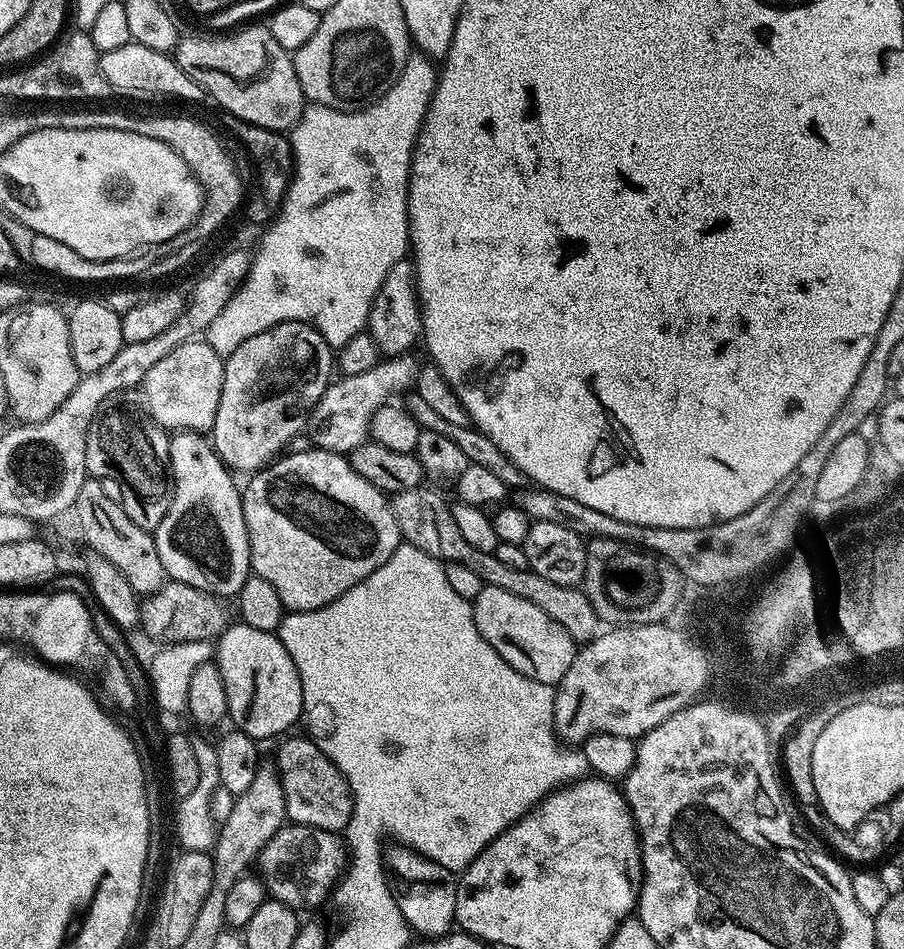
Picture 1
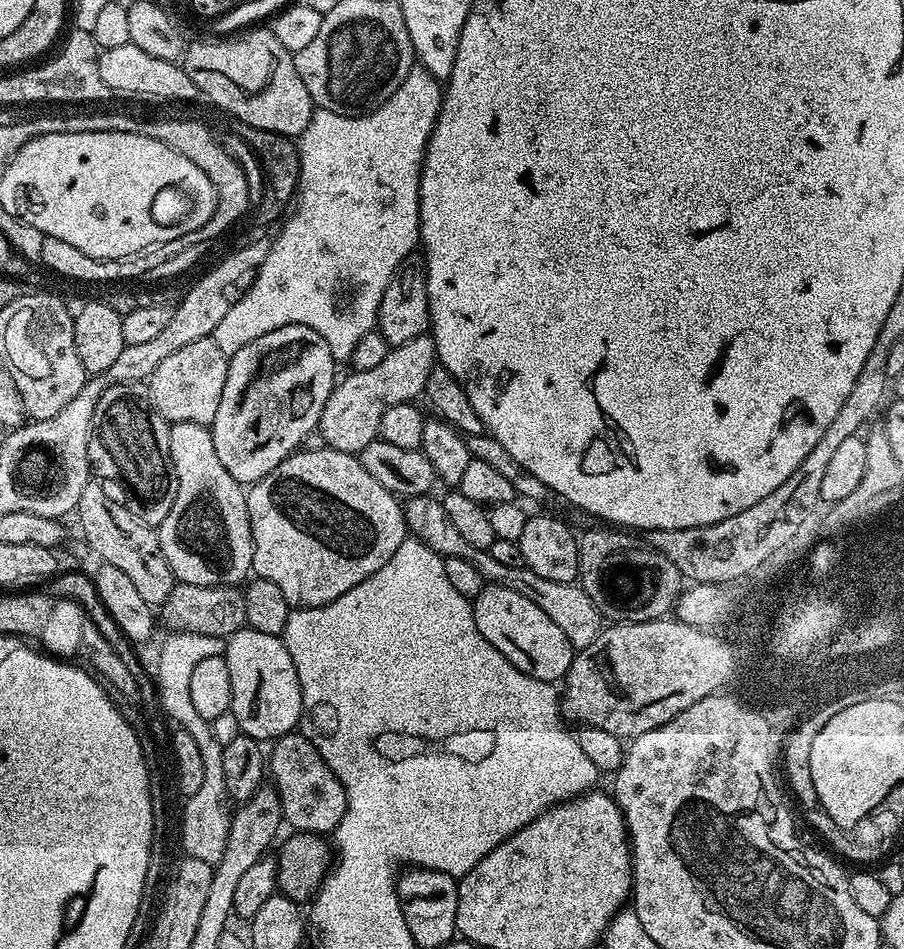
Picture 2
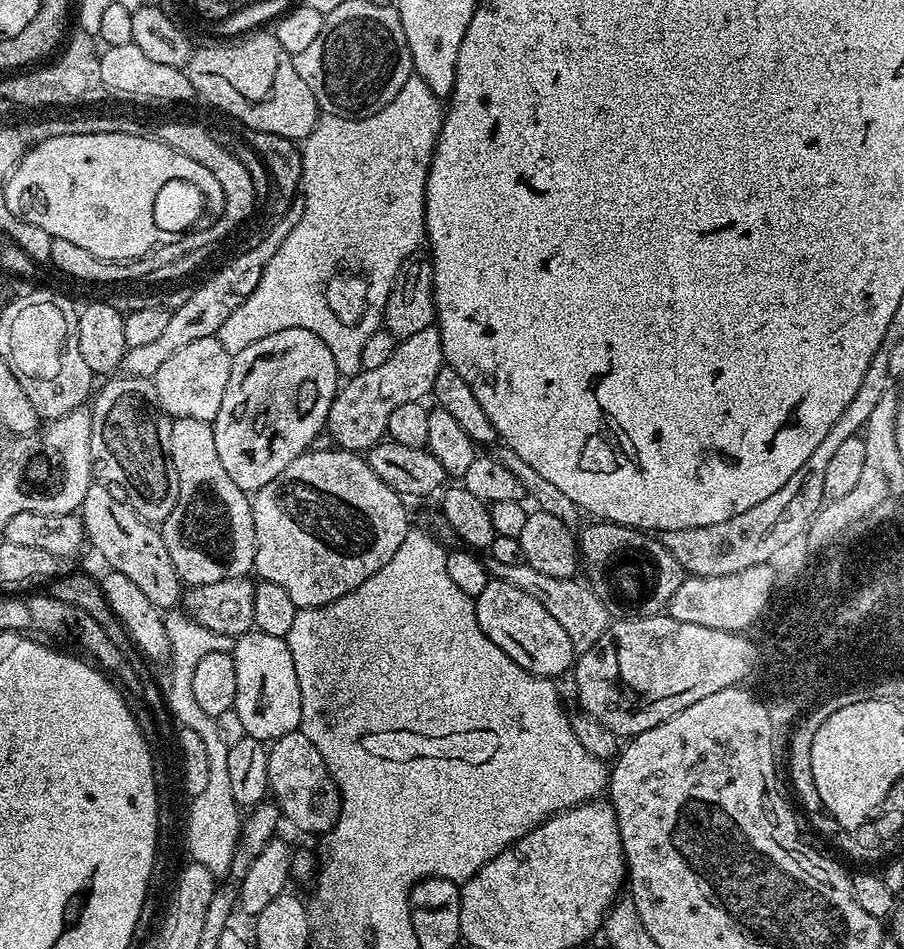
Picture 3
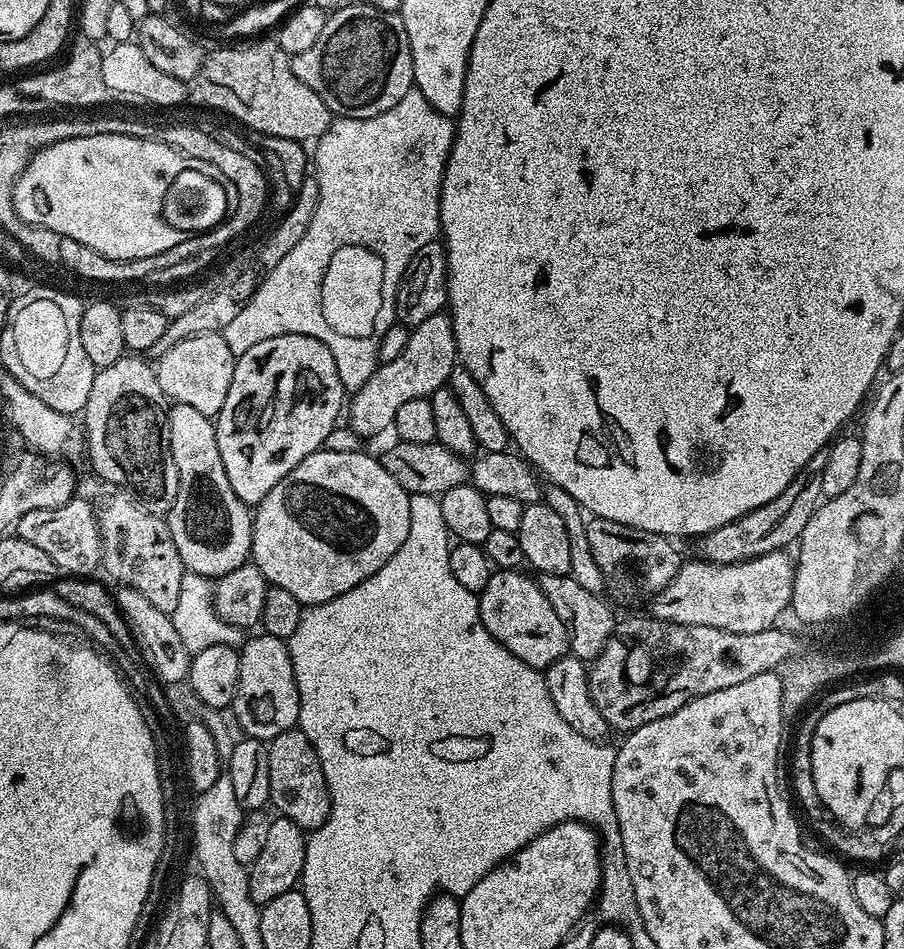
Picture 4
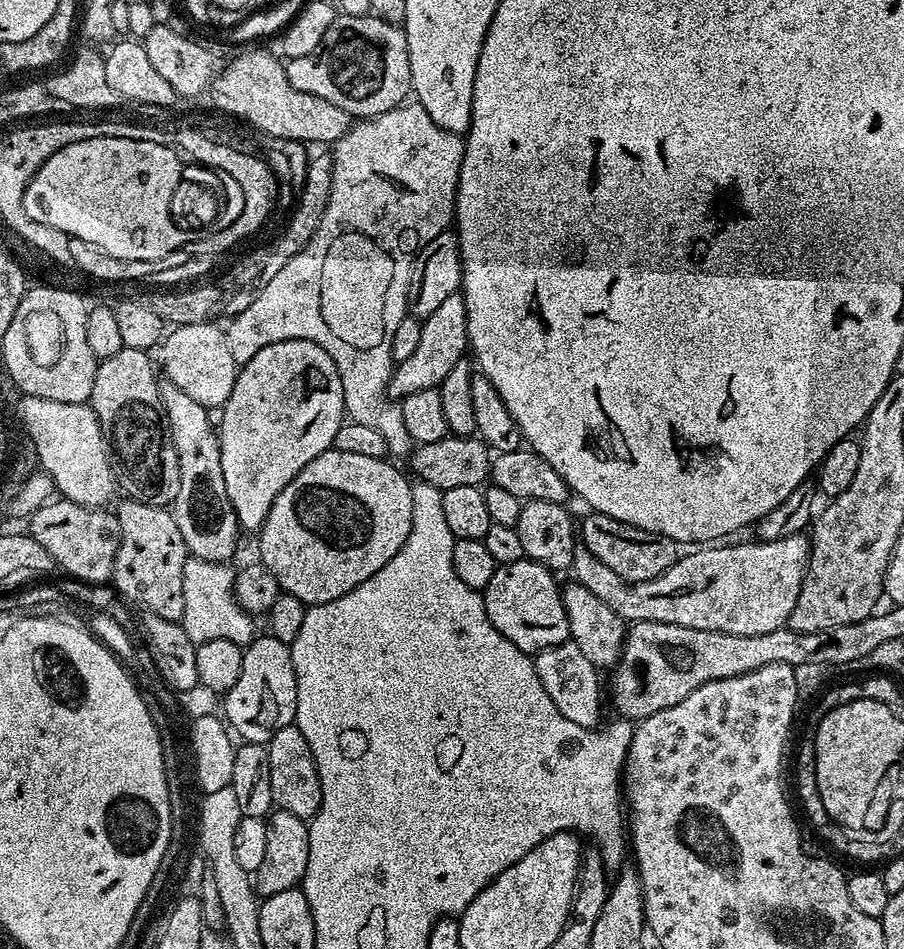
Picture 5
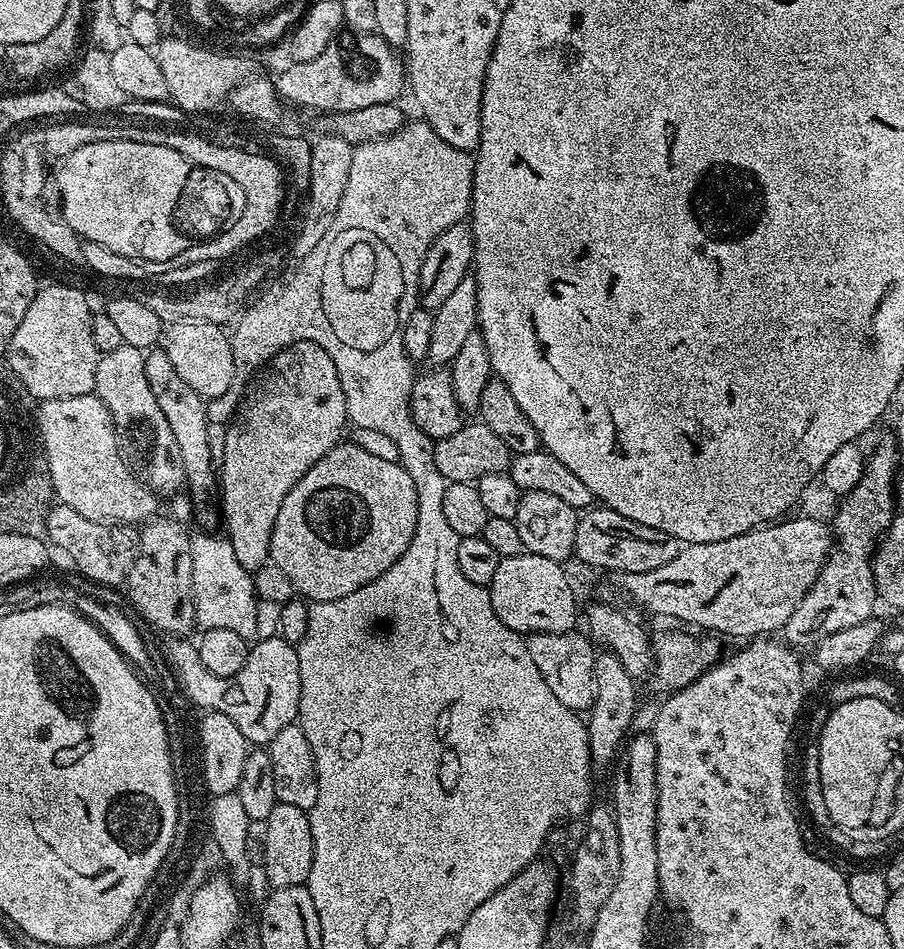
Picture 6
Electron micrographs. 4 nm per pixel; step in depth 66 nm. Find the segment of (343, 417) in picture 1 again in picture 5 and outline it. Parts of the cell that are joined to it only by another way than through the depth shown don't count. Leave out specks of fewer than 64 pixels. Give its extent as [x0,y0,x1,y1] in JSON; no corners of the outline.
[387,292,469,398]

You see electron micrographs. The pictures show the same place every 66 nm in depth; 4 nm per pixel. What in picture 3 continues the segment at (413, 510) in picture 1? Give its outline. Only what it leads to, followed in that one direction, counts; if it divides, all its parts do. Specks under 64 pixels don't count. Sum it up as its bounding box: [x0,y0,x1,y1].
[487,559,610,653]

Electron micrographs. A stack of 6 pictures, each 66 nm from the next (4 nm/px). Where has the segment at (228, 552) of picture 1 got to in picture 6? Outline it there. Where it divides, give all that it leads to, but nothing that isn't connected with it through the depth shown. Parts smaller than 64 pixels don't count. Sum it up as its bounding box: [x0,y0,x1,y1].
[144,346,218,530]

